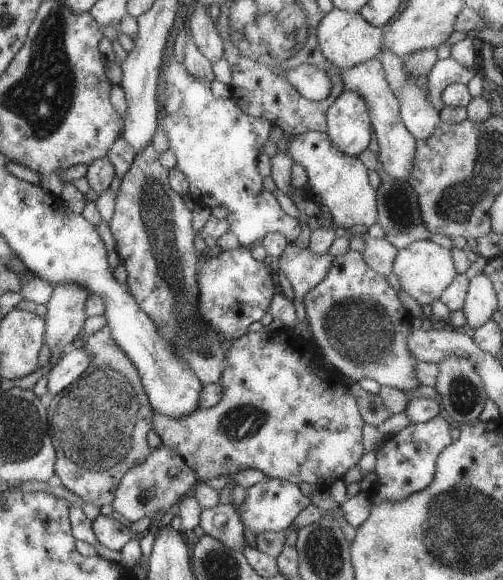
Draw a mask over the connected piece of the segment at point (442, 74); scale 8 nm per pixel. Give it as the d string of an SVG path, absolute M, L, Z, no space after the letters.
M451 57L435 61L424 81L426 100L439 111L444 106L441 99L442 89L449 84L461 84L464 77L469 79L477 75L479 68L478 64L477 68L464 70L462 65L455 63Z

